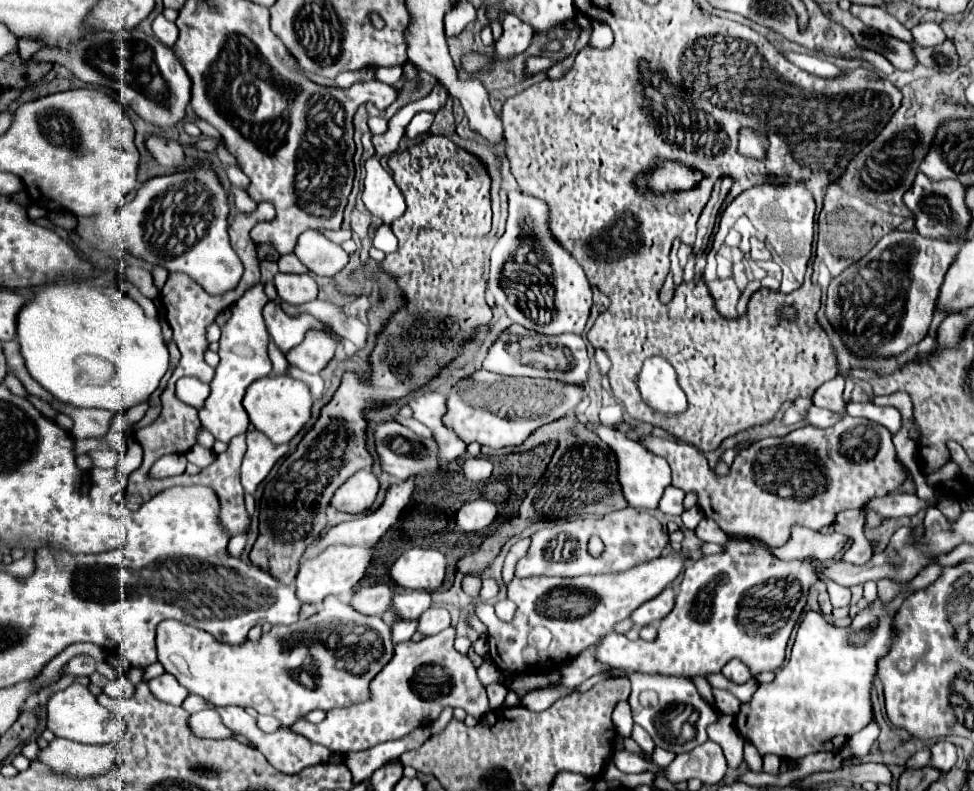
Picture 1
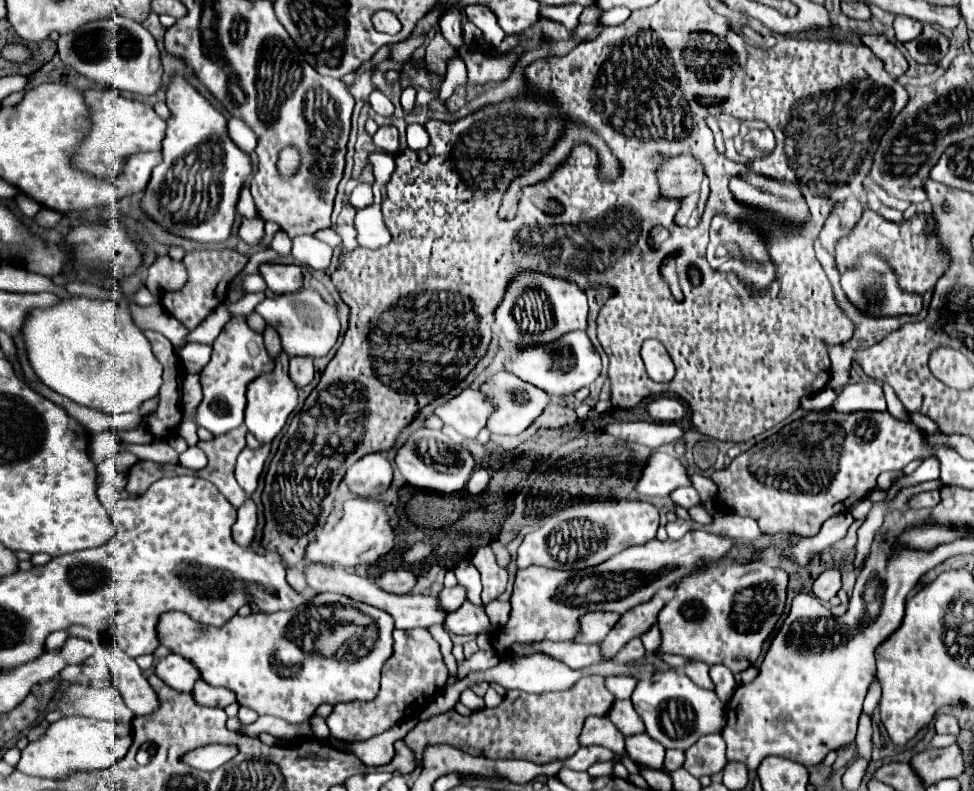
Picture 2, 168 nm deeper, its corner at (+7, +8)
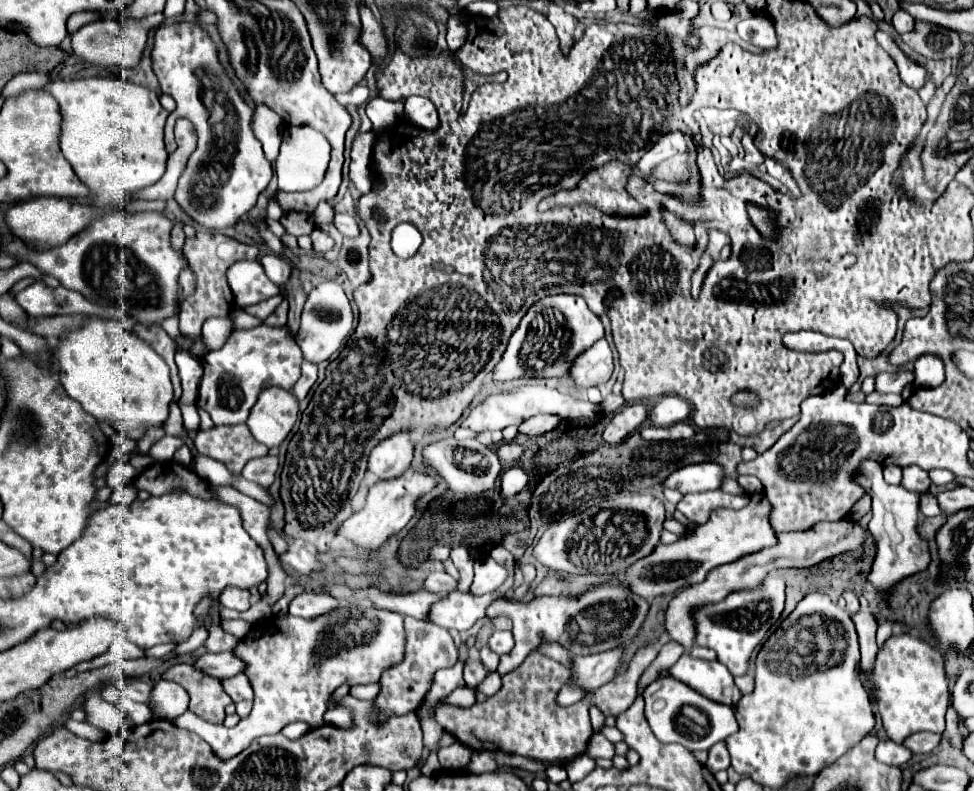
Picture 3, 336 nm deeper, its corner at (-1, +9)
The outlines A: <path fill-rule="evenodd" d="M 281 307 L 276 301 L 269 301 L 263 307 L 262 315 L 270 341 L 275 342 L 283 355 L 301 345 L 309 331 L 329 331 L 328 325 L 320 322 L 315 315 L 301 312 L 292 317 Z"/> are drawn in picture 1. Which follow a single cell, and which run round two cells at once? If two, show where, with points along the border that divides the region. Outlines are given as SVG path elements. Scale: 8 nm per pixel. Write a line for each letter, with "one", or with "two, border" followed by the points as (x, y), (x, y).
A: one

